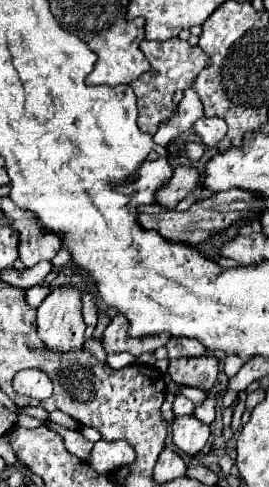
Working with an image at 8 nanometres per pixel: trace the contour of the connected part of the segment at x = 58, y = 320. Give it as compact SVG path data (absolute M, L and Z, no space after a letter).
M72 287L54 289L38 307L38 337L48 351L80 351L86 323L82 319L82 299Z

